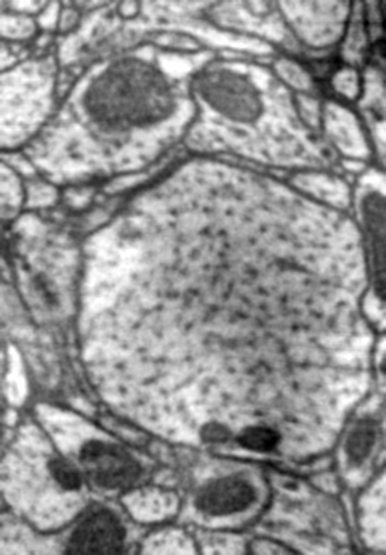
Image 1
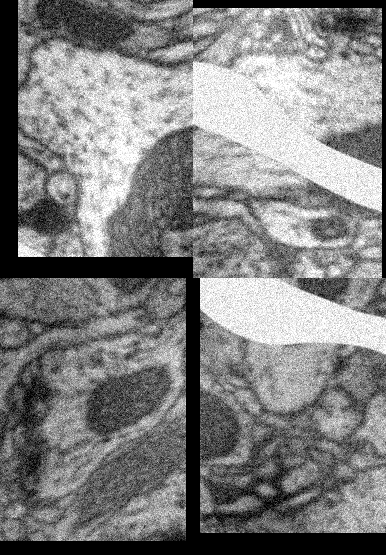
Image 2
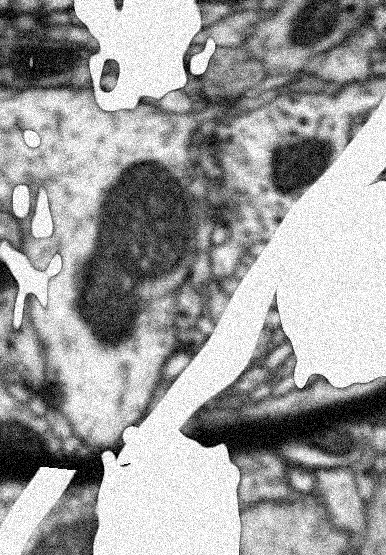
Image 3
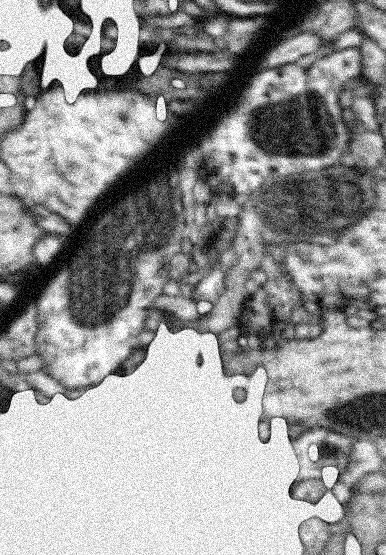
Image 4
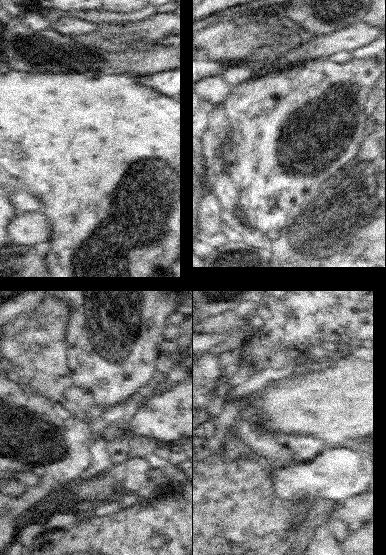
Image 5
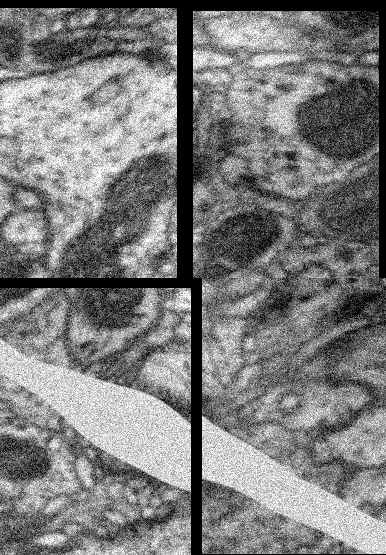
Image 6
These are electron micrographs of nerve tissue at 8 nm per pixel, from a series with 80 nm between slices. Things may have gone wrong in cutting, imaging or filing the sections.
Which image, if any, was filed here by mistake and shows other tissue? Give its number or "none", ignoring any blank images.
1

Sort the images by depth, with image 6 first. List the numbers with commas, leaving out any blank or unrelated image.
6, 5, 4, 2, 3

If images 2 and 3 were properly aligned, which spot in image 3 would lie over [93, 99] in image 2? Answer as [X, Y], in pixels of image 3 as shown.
[46, 134]

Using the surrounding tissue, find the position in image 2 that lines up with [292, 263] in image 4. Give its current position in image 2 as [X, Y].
[122, 523]

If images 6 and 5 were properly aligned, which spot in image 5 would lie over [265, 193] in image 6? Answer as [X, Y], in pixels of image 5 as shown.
[252, 228]

